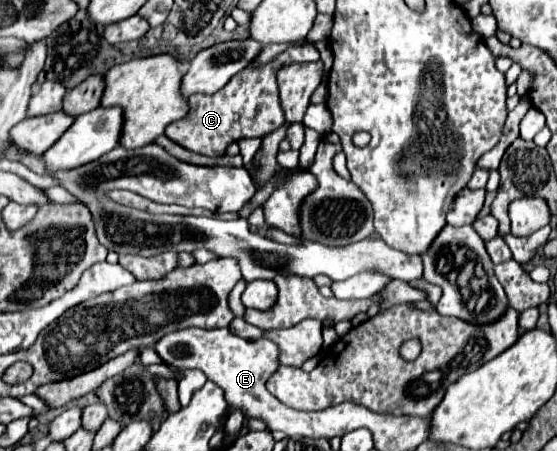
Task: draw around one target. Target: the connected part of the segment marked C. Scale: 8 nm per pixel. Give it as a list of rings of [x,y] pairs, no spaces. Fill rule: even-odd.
[[[306,44],[306,46],[288,48],[286,52],[278,54],[272,62],[264,66],[248,66],[242,72],[238,72],[238,76],[234,76],[216,94],[190,96],[188,98],[190,112],[186,120],[178,120],[170,124],[164,134],[176,144],[180,144],[182,148],[204,156],[224,156],[226,148],[232,142],[238,142],[242,138],[264,138],[286,122],[280,106],[280,96],[278,96],[276,72],[286,64],[316,62],[316,60],[320,60],[318,50],[312,44]]]

